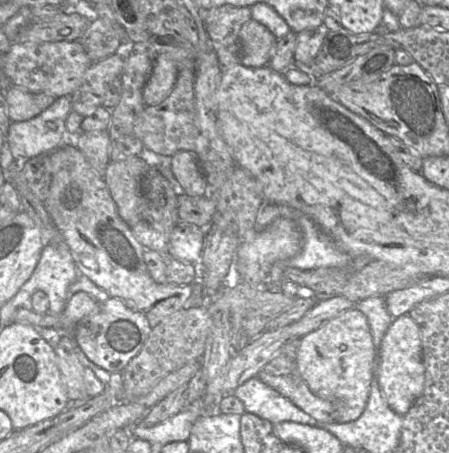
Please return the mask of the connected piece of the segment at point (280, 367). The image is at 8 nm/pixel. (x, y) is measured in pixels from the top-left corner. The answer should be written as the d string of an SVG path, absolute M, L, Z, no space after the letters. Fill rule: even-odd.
M293 338L285 343L258 372L257 377L314 419L332 423L336 419L335 405L314 394L299 372L299 343L300 338Z

